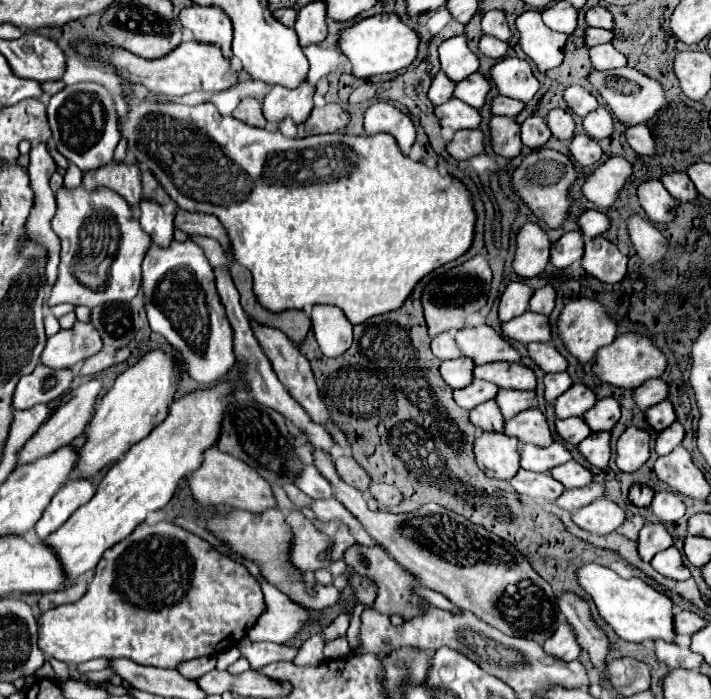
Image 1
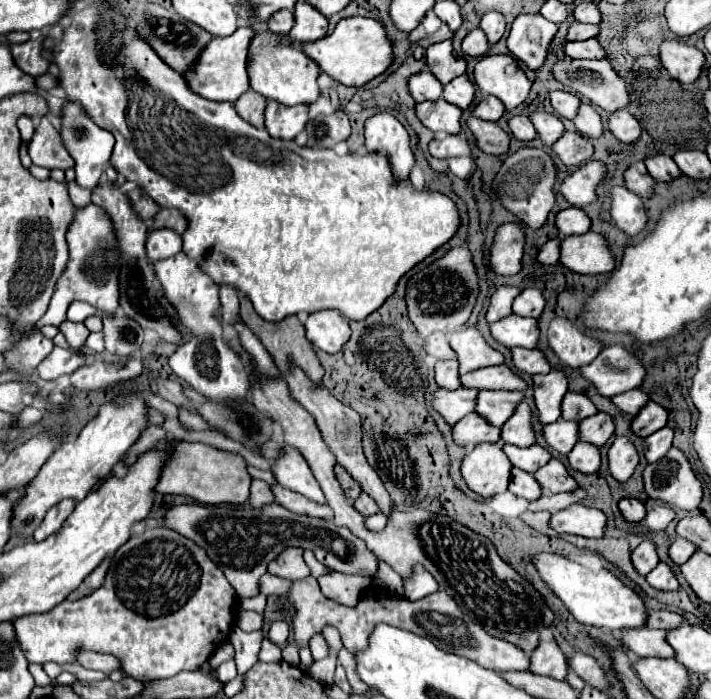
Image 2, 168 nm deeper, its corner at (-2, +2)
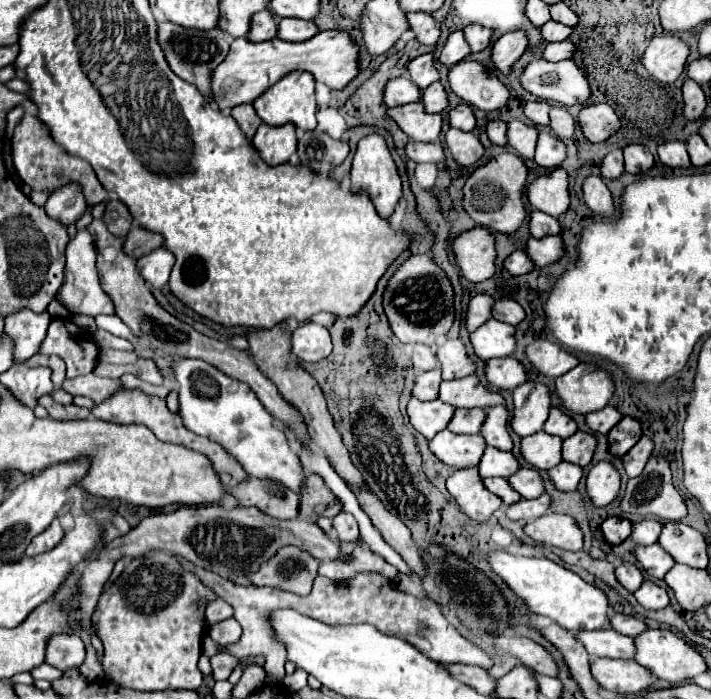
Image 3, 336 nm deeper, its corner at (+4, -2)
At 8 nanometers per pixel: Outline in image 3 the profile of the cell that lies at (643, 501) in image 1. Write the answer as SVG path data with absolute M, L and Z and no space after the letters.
M608 518L608 520L602 522L600 530L602 530L604 540L610 546L616 546L616 544L622 544L630 536L632 524L626 518Z

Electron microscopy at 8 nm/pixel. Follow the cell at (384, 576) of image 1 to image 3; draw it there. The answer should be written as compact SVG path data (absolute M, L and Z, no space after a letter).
M182 506L176 512L170 514L154 514L144 518L136 528L132 528L128 534L118 538L108 538L106 548L100 552L100 556L84 566L80 592L82 592L82 629L78 633L86 645L86 658L79 667L80 672L89 681L105 679L102 666L98 661L97 653L91 644L90 618L94 612L94 606L102 594L102 586L110 578L114 570L114 564L125 556L132 560L136 556L144 556L150 550L164 550L176 556L184 556L190 560L196 568L216 572L218 576L230 580L234 576L246 576L250 572L256 572L268 558L272 558L282 546L294 544L306 552L310 552L316 560L336 560L338 558L338 546L314 524L312 520L276 520L258 508L220 508L220 506Z

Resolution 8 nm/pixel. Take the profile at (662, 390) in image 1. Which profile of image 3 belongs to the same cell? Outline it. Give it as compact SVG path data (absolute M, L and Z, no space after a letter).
M604 406L602 410L586 414L586 424L594 434L608 434L610 428L620 420L622 420L620 412L612 406Z

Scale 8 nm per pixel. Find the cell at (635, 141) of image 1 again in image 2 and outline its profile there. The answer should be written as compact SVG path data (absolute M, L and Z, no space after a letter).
M620 110L620 112L610 114L608 128L624 144L634 144L640 138L640 134L642 134L638 120L628 110Z

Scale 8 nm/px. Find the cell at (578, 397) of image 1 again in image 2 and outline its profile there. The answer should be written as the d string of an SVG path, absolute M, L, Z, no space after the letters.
M566 392L562 400L562 418L564 420L584 420L588 416L594 416L598 410L594 408L592 400L588 396L582 396L582 392Z

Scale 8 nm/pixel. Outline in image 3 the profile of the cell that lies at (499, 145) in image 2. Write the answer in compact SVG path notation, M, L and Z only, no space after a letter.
M448 128L446 146L460 166L472 166L484 154L484 146L472 132L460 132L456 128Z

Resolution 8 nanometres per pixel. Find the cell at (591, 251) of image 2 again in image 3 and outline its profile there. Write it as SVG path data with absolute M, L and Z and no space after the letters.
M546 236L546 238L540 238L540 240L528 238L528 242L524 244L524 252L534 262L534 266L542 268L542 266L552 264L558 258L562 258L562 254L564 254L562 238L560 236Z

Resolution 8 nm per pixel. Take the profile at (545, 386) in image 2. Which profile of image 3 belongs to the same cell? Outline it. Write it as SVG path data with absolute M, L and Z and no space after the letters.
M524 382L512 392L514 408L510 426L518 436L536 434L542 430L550 412L550 392L540 382Z

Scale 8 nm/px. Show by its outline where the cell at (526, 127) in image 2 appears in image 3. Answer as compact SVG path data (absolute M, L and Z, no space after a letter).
M488 120L486 134L488 134L488 140L492 144L506 146L506 124L502 120Z

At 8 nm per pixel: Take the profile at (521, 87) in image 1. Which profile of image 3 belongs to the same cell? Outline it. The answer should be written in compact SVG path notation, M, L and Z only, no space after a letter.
M458 62L448 72L450 90L466 104L480 110L498 110L508 104L510 92L498 80L496 72L488 72L478 62Z

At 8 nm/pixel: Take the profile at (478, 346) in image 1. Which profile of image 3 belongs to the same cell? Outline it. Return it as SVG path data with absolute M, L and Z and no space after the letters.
M460 338L446 340L438 350L436 358L442 366L442 380L456 380L468 374L474 374L474 362L468 358L466 348Z

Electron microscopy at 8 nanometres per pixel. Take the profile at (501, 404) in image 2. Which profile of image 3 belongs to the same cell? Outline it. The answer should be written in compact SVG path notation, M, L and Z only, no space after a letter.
M470 408L470 410L454 410L452 420L448 422L448 430L454 434L480 434L480 426L486 418L486 410Z

